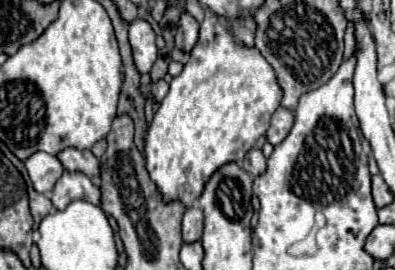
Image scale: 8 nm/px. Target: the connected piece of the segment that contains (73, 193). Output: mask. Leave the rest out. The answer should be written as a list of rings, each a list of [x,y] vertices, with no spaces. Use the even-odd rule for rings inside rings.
[[[64,171],[52,189],[52,203],[56,209],[66,209],[66,205],[74,199],[84,199],[94,205],[100,205],[100,189],[78,171]]]

